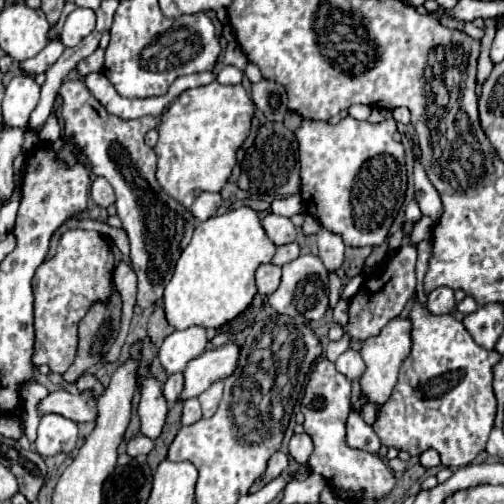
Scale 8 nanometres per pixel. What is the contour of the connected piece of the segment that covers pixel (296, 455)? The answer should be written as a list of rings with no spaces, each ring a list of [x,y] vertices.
[[[306,433],[294,435],[294,437],[290,439],[290,455],[292,455],[292,459],[294,459],[296,463],[300,463],[300,465],[308,463],[308,459],[310,459],[310,455],[312,455],[312,449],[314,449],[312,439],[310,439]]]

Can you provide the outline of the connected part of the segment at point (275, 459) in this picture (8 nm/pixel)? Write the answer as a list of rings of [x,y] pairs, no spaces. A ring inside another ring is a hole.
[[[276,451],[276,453],[270,457],[270,461],[268,461],[268,469],[264,471],[264,475],[262,475],[256,483],[253,483],[249,489],[249,493],[255,493],[258,489],[262,489],[266,483],[270,483],[272,479],[276,479],[286,467],[288,467],[288,457],[286,457],[284,453],[280,453],[280,451]]]

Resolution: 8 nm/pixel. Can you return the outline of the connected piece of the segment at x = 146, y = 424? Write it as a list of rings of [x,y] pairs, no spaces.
[[[152,373],[138,375],[136,387],[140,389],[140,403],[138,403],[138,415],[142,423],[140,431],[150,439],[158,439],[166,421],[168,401],[164,399],[162,387]]]

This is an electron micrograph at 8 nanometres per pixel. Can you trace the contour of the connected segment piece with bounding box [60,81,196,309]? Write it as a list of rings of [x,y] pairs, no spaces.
[[[66,81],[60,87],[64,99],[62,119],[64,137],[88,161],[92,175],[102,175],[110,181],[116,193],[116,209],[122,227],[130,239],[130,261],[138,275],[138,305],[142,309],[156,305],[172,277],[174,265],[190,243],[194,233],[194,215],[180,203],[170,199],[156,181],[156,153],[144,143],[144,135],[156,127],[154,117],[124,121],[106,113],[106,109],[86,91],[82,81]]]

